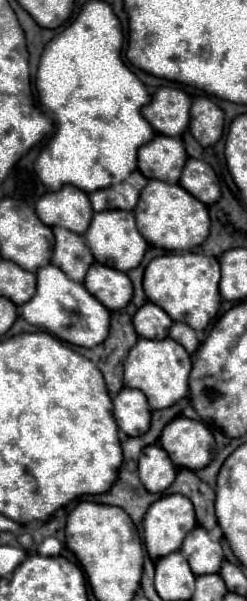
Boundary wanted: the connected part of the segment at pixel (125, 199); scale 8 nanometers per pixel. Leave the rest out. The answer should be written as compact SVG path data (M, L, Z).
M135 171L131 173L121 185L109 187L109 189L99 189L89 195L91 205L95 211L107 211L107 209L127 209L131 211L137 205L139 193L145 187L147 179Z

